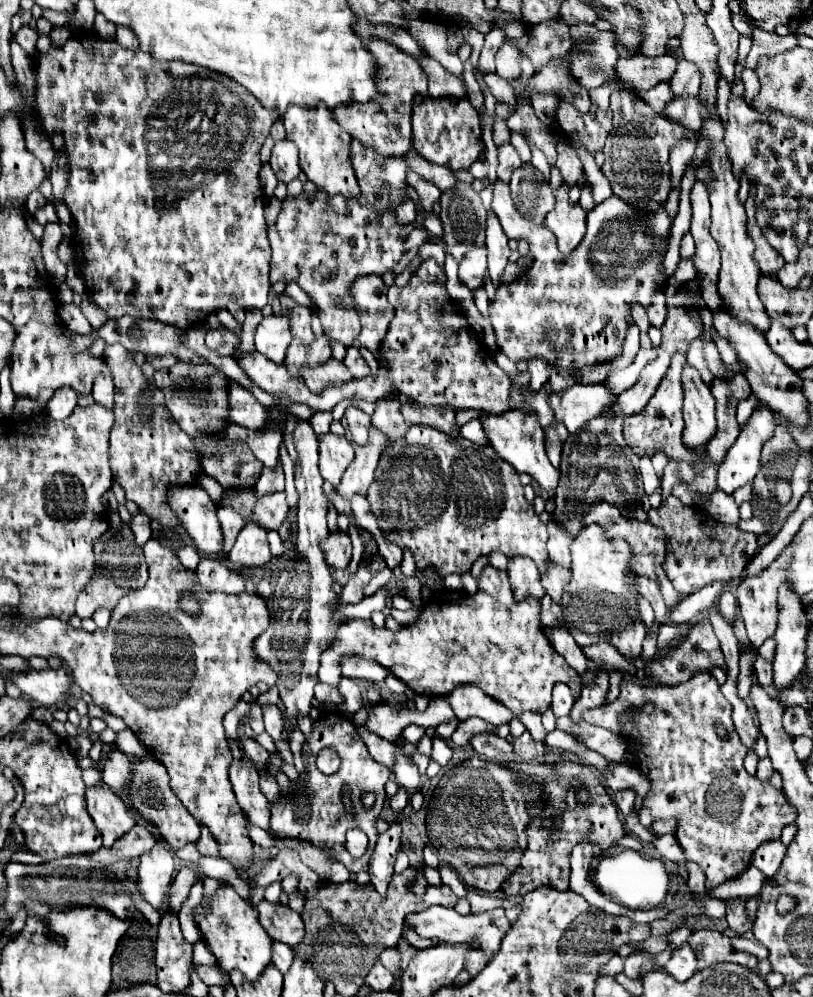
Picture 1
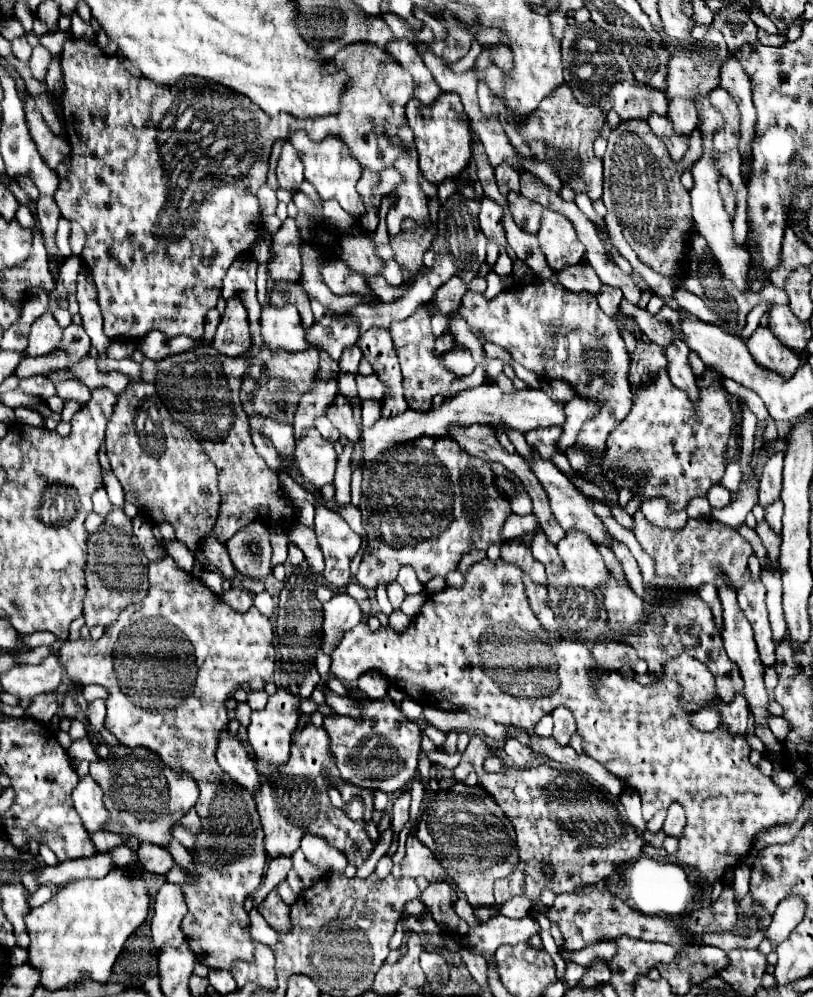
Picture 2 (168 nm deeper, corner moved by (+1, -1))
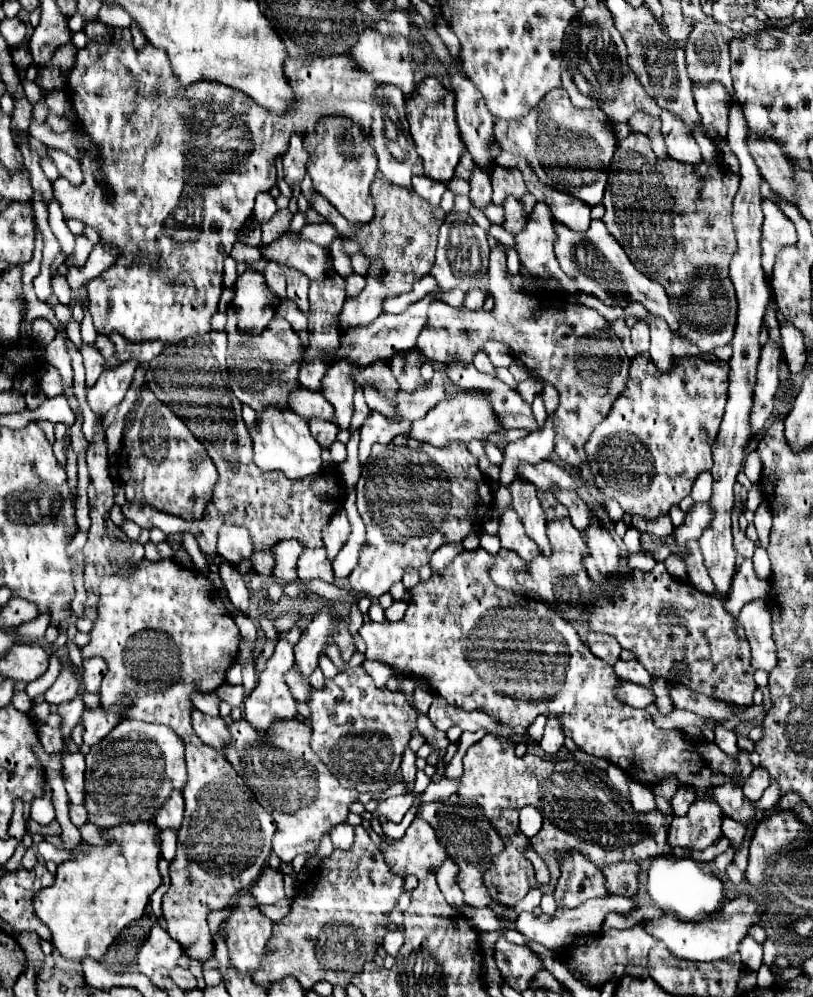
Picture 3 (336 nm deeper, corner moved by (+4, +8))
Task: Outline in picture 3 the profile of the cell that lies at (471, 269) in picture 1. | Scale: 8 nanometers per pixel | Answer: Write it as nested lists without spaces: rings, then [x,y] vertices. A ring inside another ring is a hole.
[[[428,293],[424,299],[412,303],[404,313],[382,313],[374,323],[370,325],[362,325],[362,327],[352,327],[346,331],[346,335],[340,339],[340,347],[334,355],[334,359],[340,359],[340,355],[348,355],[348,359],[352,359],[352,363],[356,365],[368,365],[374,363],[376,359],[388,359],[394,351],[406,351],[410,347],[416,345],[416,339],[424,327],[424,323],[428,321],[426,315],[426,307],[430,303],[434,303],[436,297],[432,293]],[[394,347],[394,349],[390,349]]]

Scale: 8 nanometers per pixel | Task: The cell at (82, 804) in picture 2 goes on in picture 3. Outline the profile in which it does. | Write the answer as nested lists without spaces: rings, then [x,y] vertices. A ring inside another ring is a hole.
[[[66,753],[64,755],[64,779],[70,803],[84,805],[84,755],[82,753]]]

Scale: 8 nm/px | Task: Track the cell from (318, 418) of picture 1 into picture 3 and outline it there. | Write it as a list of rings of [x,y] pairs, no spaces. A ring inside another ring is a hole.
[[[312,417],[312,419],[310,419],[310,431],[312,431],[312,435],[316,437],[316,441],[318,441],[322,447],[330,447],[330,443],[336,439],[338,427],[336,427],[334,423],[324,421],[324,419]]]

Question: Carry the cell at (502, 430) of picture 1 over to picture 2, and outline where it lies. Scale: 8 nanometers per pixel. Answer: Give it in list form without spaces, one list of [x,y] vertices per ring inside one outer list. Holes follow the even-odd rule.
[[[533,452],[531,468],[533,468],[535,476],[539,478],[541,486],[545,488],[545,492],[549,494],[551,510],[553,510],[557,522],[561,524],[561,528],[563,528],[563,530],[581,530],[581,532],[587,532],[595,544],[603,544],[603,546],[609,548],[607,528],[605,528],[605,526],[601,524],[601,520],[593,514],[593,506],[591,506],[591,502],[589,502],[589,498],[583,496],[583,494],[551,464],[551,460],[543,460],[541,456],[537,456],[537,452]]]

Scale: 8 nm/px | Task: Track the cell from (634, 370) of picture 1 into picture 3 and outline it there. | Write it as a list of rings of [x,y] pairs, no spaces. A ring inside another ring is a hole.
[[[548,415],[542,429],[530,433],[524,439],[508,443],[504,449],[504,463],[500,465],[500,483],[508,485],[512,479],[516,479],[516,467],[520,461],[540,463],[550,459],[554,453],[554,429],[554,415]]]

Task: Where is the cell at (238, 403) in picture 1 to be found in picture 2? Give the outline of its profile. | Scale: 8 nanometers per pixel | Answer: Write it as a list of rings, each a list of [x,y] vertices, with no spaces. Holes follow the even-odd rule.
[[[253,416],[249,418],[249,424],[253,430],[259,430],[263,432],[271,442],[273,446],[277,448],[277,452],[285,458],[293,456],[295,452],[295,436],[293,436],[293,428],[285,422],[277,422],[273,418],[267,418],[267,416]]]

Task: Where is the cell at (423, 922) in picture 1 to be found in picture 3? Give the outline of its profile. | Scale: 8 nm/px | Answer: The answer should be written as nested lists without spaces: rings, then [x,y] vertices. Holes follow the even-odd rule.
[[[612,895],[612,897],[604,897],[604,899],[592,899],[592,901],[584,901],[582,905],[574,907],[574,909],[558,909],[552,917],[550,915],[540,915],[534,917],[532,913],[520,913],[520,917],[516,919],[516,929],[526,935],[530,941],[542,943],[544,947],[548,947],[550,951],[562,951],[566,949],[566,945],[570,947],[574,943],[576,937],[580,935],[592,935],[600,931],[600,925],[606,917],[606,913],[628,913],[630,909],[636,909],[636,905],[628,899],[628,897],[620,897],[620,895]]]

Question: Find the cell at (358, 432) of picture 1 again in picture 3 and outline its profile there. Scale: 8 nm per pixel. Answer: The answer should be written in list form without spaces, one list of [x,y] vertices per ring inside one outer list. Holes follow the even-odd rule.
[[[300,387],[290,393],[288,403],[290,403],[292,411],[296,411],[298,415],[304,415],[304,419],[310,419],[310,417],[320,417],[326,421],[336,419],[332,405],[324,399],[324,395],[320,391],[306,391]]]

